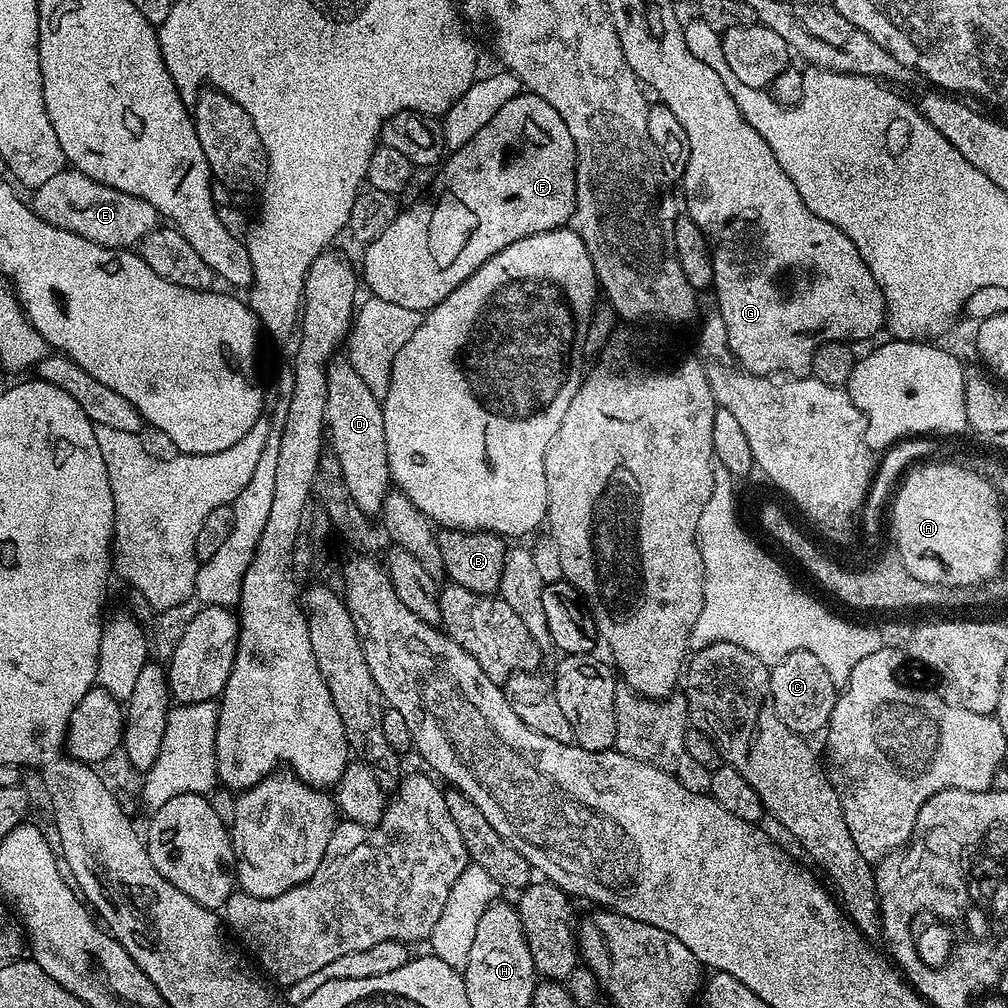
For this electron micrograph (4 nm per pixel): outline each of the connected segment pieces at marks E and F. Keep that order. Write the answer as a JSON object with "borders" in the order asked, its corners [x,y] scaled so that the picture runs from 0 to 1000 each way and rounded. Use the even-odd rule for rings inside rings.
{"borders":[[[[63,169],[54,173],[49,180],[36,185],[31,192],[33,194],[32,198],[30,197],[30,205],[43,218],[59,226],[75,230],[81,236],[106,246],[127,248],[138,243],[139,239],[145,236],[145,232],[152,230],[161,218],[159,211],[153,208],[153,204],[149,204],[149,200],[145,200],[141,196],[133,196],[133,192],[121,192],[121,188],[113,188],[109,185],[74,169]]],[[[525,90],[505,99],[500,99],[497,104],[497,107],[468,136],[465,134],[461,138],[457,147],[451,148],[436,164],[435,170],[437,172],[434,173],[433,180],[430,181],[425,194],[419,195],[414,202],[407,203],[402,210],[401,207],[394,209],[391,220],[387,220],[387,224],[383,224],[383,228],[379,228],[379,232],[375,232],[375,236],[371,236],[369,241],[360,247],[360,285],[362,282],[379,301],[390,302],[393,306],[402,306],[405,309],[402,311],[405,312],[423,311],[431,304],[435,304],[435,300],[438,300],[438,296],[442,296],[447,290],[454,288],[454,284],[458,284],[458,280],[462,280],[462,276],[466,276],[466,272],[470,272],[470,268],[474,268],[482,259],[490,256],[490,252],[502,248],[502,244],[506,244],[523,234],[538,232],[551,226],[559,226],[570,215],[571,150],[569,149],[569,137],[565,137],[565,129],[562,129],[562,121],[558,121],[558,113],[554,113],[554,109],[550,109],[550,105],[546,105],[546,101],[534,97]]]]}

